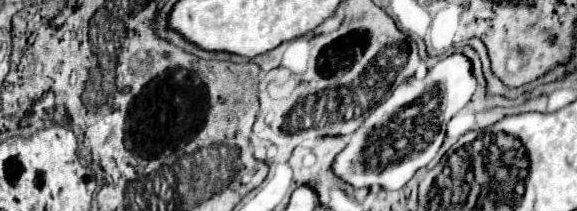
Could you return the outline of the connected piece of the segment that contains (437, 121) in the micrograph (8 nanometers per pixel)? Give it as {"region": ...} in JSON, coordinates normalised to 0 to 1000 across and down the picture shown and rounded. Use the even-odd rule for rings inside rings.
{"region":[[[802,256],[764,275],[733,379],[709,370],[643,531],[643,550],[612,635],[605,692],[584,739],[577,777],[584,834],[612,891],[695,891],[726,796],[740,787],[754,749],[771,654],[771,588],[816,474],[820,436],[823,370],[816,294]]]}

